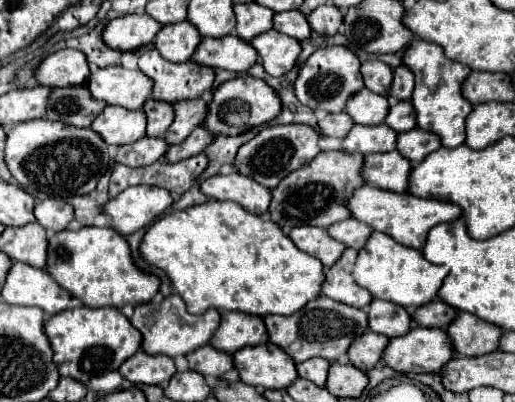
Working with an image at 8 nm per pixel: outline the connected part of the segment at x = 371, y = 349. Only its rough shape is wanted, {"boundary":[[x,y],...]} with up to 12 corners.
{"boundary":[[367,330],[347,350],[365,372],[381,362],[387,336]]}

